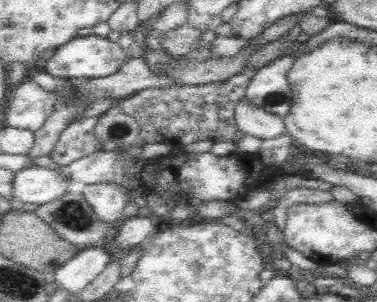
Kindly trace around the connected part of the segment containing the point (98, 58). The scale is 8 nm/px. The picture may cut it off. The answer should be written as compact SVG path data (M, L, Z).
M88 35L73 38L69 43L58 47L46 62L45 71L53 77L67 80L97 79L113 75L127 61L123 48L107 38Z

